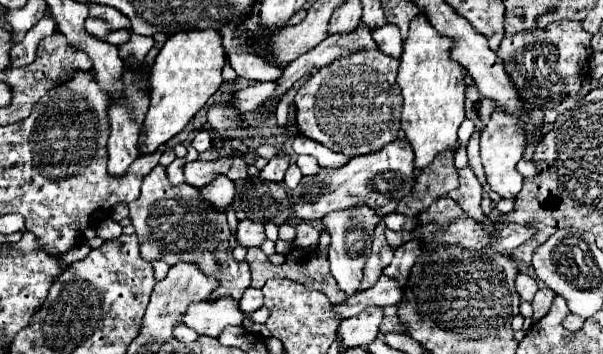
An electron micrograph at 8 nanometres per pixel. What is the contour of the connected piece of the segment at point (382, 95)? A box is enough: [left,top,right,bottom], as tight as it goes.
[295,51,403,157]

